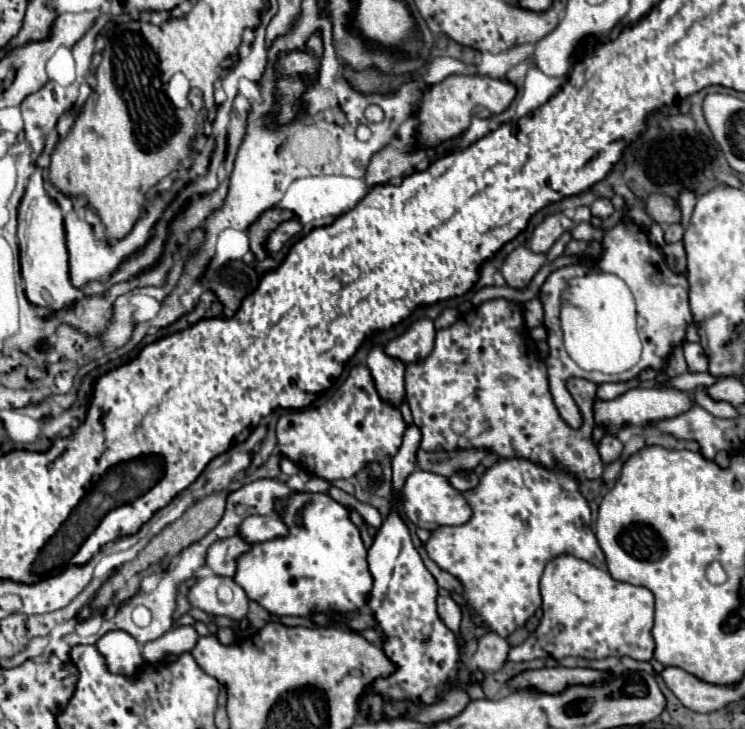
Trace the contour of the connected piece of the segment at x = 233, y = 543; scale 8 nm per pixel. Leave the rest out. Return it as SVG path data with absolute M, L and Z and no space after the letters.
M230 536L224 540L214 542L210 546L208 556L206 556L206 566L216 574L216 576L228 576L232 578L236 574L236 560L242 552L250 550L250 544L246 544L238 536Z

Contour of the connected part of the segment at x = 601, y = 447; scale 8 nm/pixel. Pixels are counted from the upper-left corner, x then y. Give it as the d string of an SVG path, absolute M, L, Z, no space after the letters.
M606 434L606 436L598 442L598 452L600 452L600 458L604 460L604 464L614 462L614 460L620 456L620 452L622 452L622 442L620 442L616 436Z

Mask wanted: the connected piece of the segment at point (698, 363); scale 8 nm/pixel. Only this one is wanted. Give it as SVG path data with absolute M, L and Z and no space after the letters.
M696 342L686 344L684 346L684 356L686 356L686 362L688 362L692 372L706 372L708 370L708 356L704 354L700 344L696 344Z

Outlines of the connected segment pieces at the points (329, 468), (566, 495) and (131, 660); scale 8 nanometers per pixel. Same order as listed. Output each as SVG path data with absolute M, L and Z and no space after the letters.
M354 366L326 404L280 416L276 436L278 450L304 472L324 480L340 480L356 476L370 462L394 456L402 444L404 430L406 422L398 406L380 398L368 366Z
M500 458L486 468L474 490L464 492L472 508L472 518L462 526L438 526L430 532L426 546L428 556L442 568L454 574L462 584L466 604L476 612L472 622L490 632L508 638L516 628L524 626L530 616L542 606L540 576L544 566L562 554L582 558L594 566L604 566L604 552L592 532L592 516L586 498L580 494L580 480L562 466L546 468L526 458Z
M124 630L106 632L94 646L102 654L112 674L130 676L132 672L140 670L144 664L142 646Z

